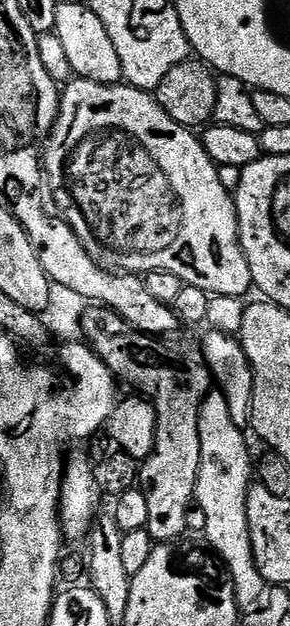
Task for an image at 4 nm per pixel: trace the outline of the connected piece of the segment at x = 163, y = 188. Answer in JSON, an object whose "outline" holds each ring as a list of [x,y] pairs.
{"outline":[[[76,77],[62,87],[59,119],[53,124],[51,135],[41,150],[43,172],[49,186],[51,182],[51,194],[55,197],[56,204],[63,209],[62,217],[73,228],[77,240],[81,240],[85,252],[103,269],[140,276],[146,276],[152,270],[164,270],[173,272],[173,276],[177,276],[188,286],[203,289],[209,296],[242,299],[246,290],[252,289],[253,283],[247,257],[243,255],[243,246],[239,243],[239,217],[235,211],[235,200],[229,186],[227,190],[226,184],[219,179],[220,167],[216,166],[205,152],[202,141],[191,134],[194,133],[188,127],[177,124],[164,112],[154,93],[126,84],[106,86]]]}

